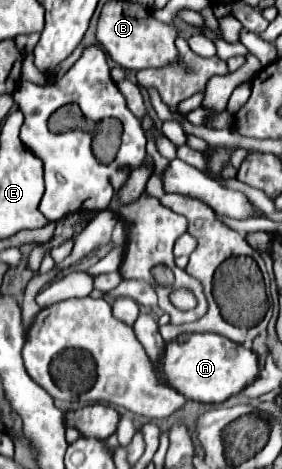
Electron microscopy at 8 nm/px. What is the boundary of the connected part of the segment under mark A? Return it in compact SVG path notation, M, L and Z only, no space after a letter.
M182 333L182 337L166 343L158 359L158 377L190 401L222 403L238 395L250 381L258 379L258 359L250 349L216 333Z

